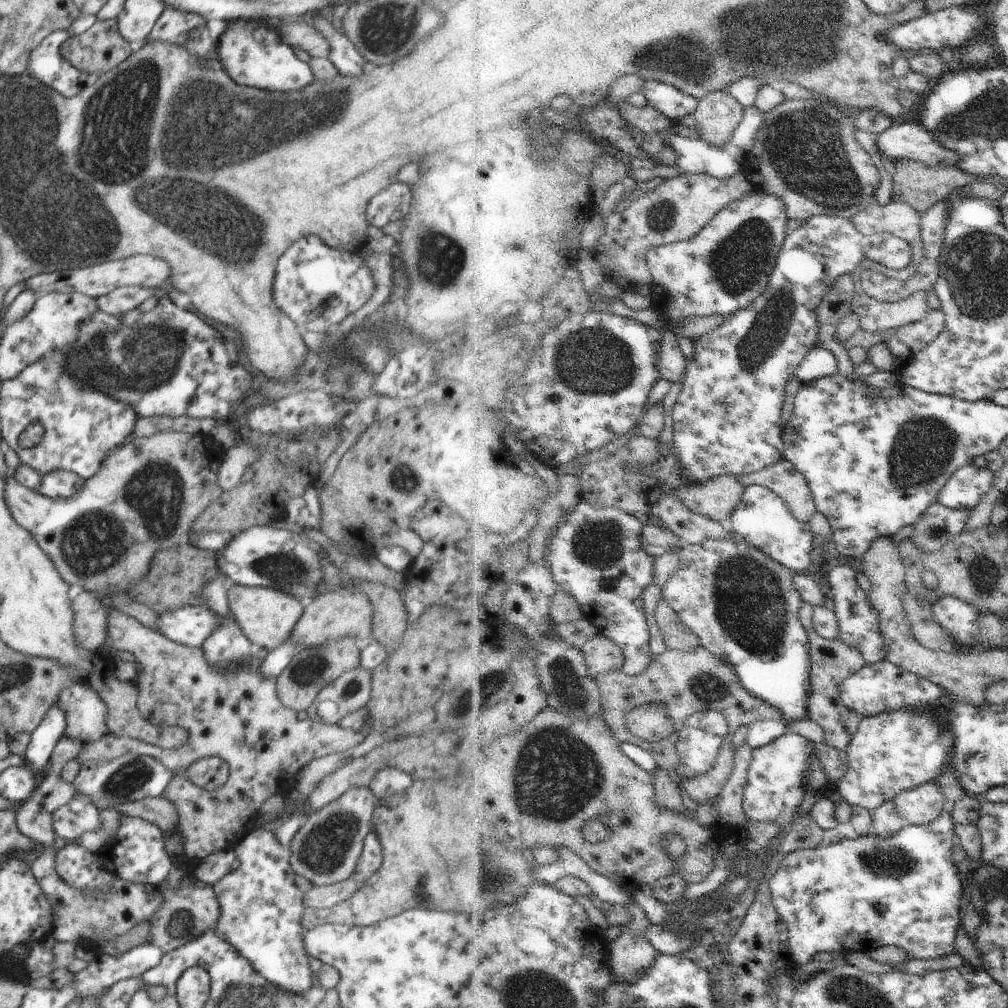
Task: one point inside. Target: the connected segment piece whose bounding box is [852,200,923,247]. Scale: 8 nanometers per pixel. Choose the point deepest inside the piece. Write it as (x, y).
(897, 217)

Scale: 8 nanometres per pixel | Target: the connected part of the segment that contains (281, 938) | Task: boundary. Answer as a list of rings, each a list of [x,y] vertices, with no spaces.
[[[255,825],[234,846],[233,852],[237,865],[213,885],[218,904],[222,906],[215,931],[226,938],[262,978],[282,988],[282,992],[292,992],[294,996],[310,992],[314,972],[304,948],[304,892],[294,882],[296,874],[291,868],[290,849],[274,838],[269,828]]]

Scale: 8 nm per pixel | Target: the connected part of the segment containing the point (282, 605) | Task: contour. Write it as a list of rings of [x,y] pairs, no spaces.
[[[233,585],[227,591],[227,596],[234,621],[239,624],[242,634],[257,650],[271,651],[284,645],[291,638],[290,632],[305,610],[303,600],[290,596],[290,594],[284,594],[274,587]]]

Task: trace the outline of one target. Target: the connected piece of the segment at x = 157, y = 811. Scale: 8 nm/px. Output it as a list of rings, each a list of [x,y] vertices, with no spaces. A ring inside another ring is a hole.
[[[142,798],[142,800],[129,801],[121,807],[121,814],[148,820],[150,824],[158,826],[165,834],[178,826],[178,812],[176,806],[162,798]]]

